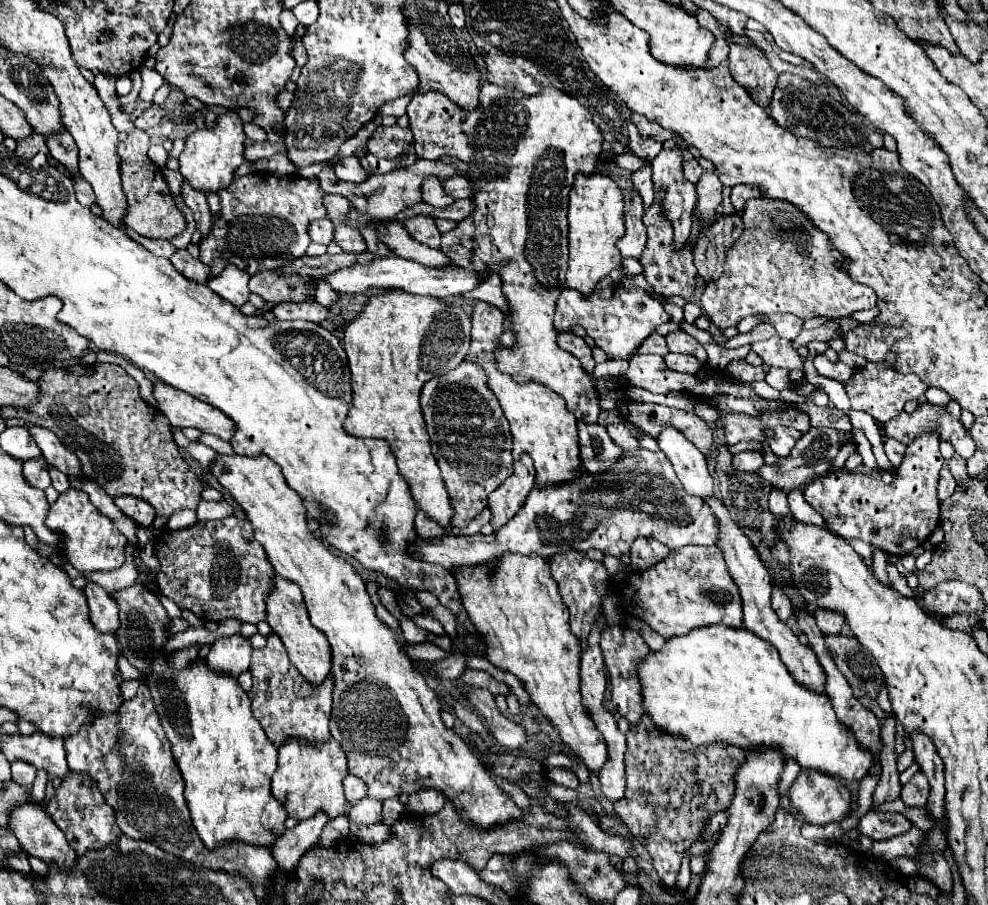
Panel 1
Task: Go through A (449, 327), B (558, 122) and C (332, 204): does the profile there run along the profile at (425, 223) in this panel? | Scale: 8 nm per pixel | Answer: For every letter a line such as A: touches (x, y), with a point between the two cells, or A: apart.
A: apart
B: touches (440, 240)
C: apart

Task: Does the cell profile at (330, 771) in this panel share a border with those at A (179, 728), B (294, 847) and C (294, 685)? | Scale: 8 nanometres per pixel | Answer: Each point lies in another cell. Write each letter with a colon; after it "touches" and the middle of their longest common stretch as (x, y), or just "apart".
A: touches (270, 785)
B: touches (315, 813)
C: touches (305, 739)

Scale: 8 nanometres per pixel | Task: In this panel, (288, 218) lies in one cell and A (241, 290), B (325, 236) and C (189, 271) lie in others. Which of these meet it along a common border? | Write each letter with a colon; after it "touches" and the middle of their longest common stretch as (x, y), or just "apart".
A: touches (232, 266)
B: touches (310, 224)
C: touches (205, 264)

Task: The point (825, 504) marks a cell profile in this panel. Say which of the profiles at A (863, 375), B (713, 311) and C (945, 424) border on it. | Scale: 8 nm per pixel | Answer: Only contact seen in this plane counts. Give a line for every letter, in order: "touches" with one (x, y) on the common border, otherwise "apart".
A: apart
B: apart
C: touches (923, 434)

